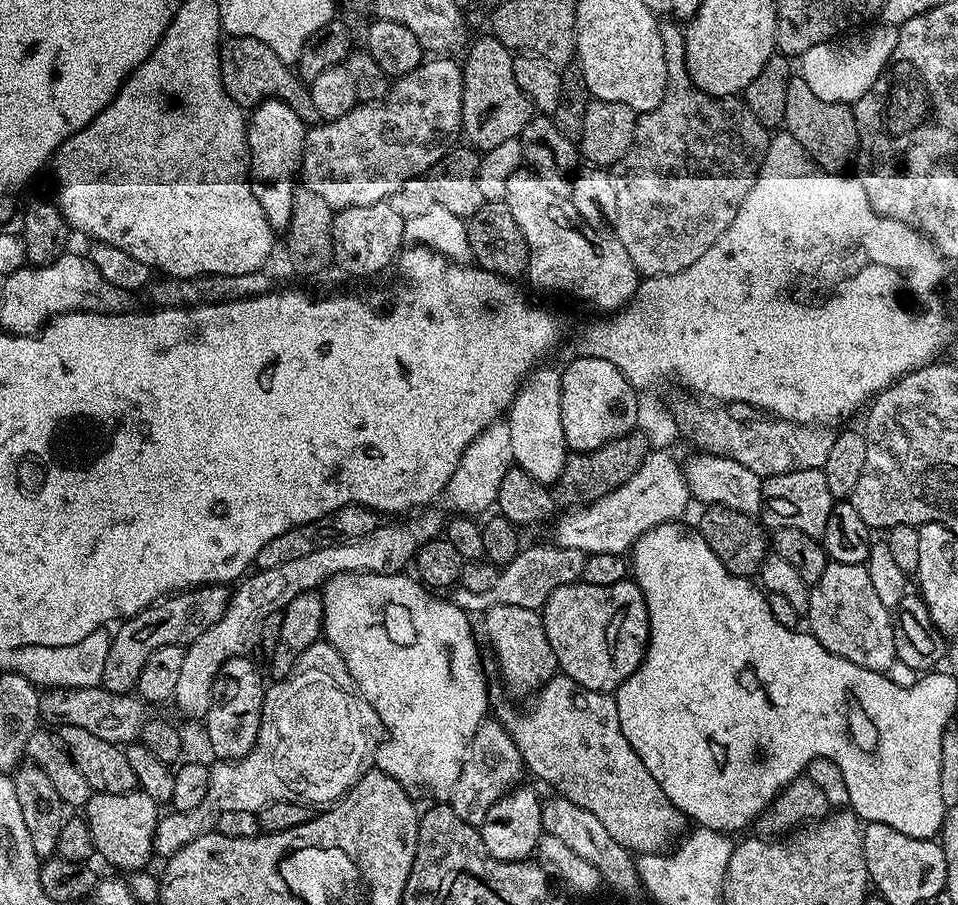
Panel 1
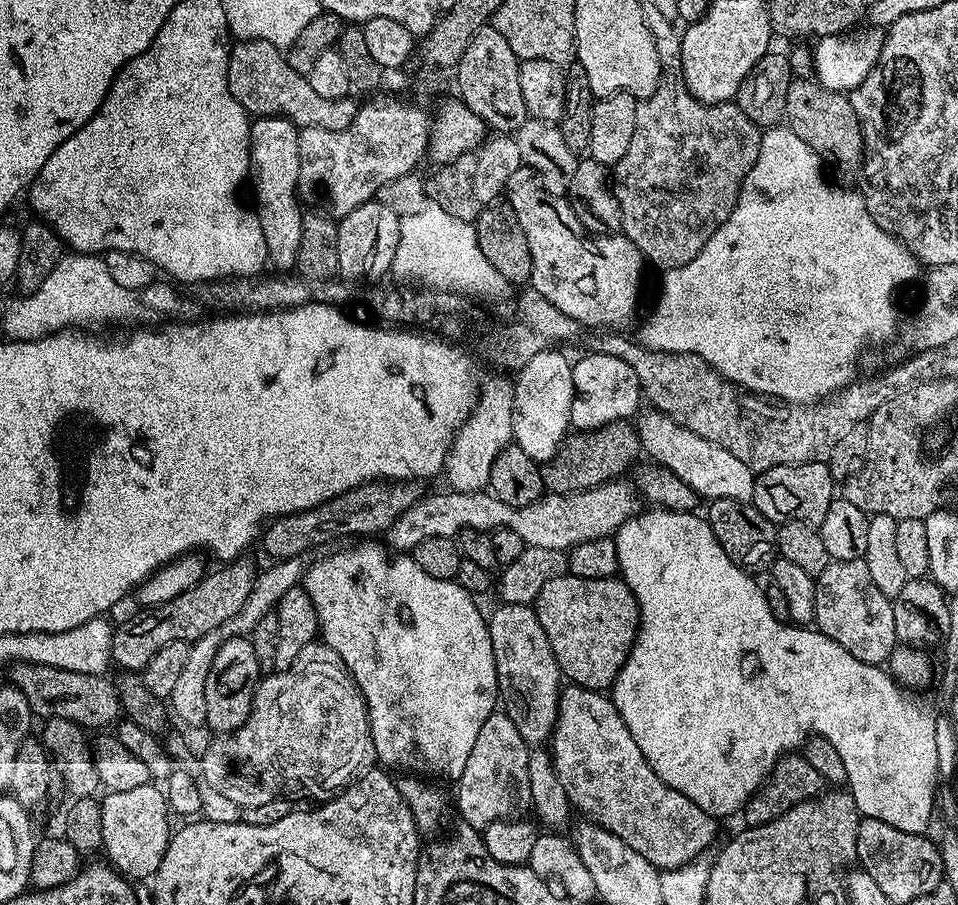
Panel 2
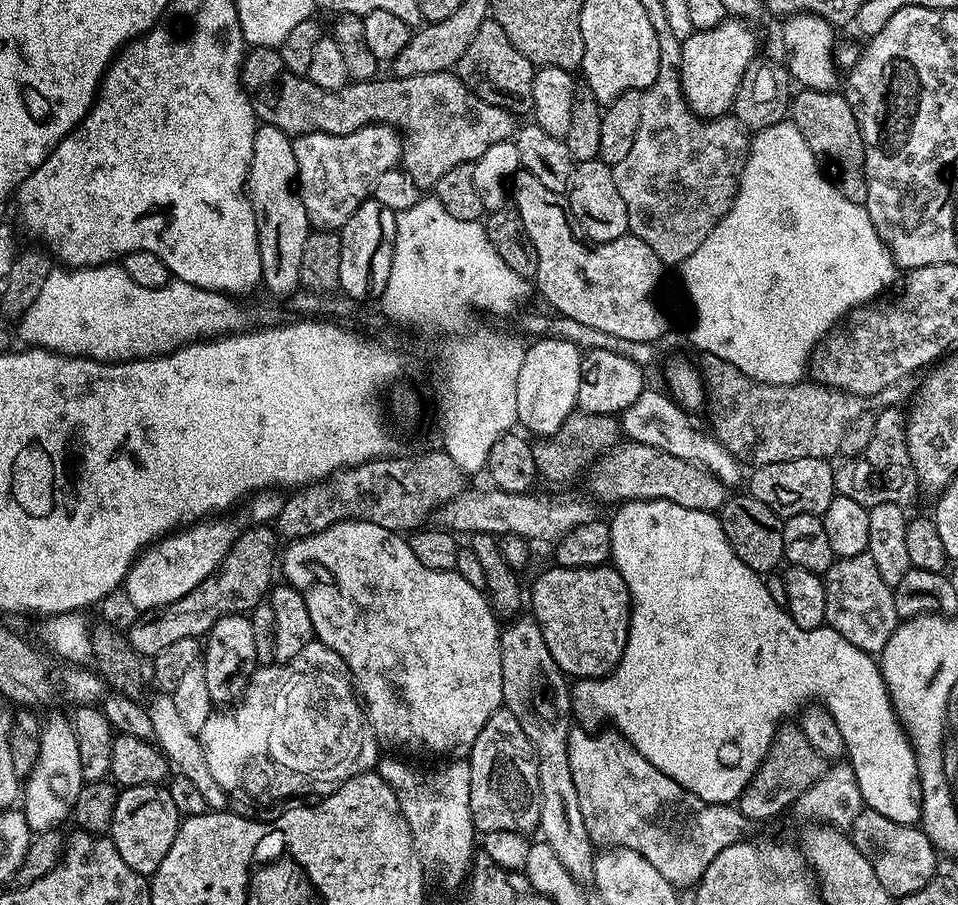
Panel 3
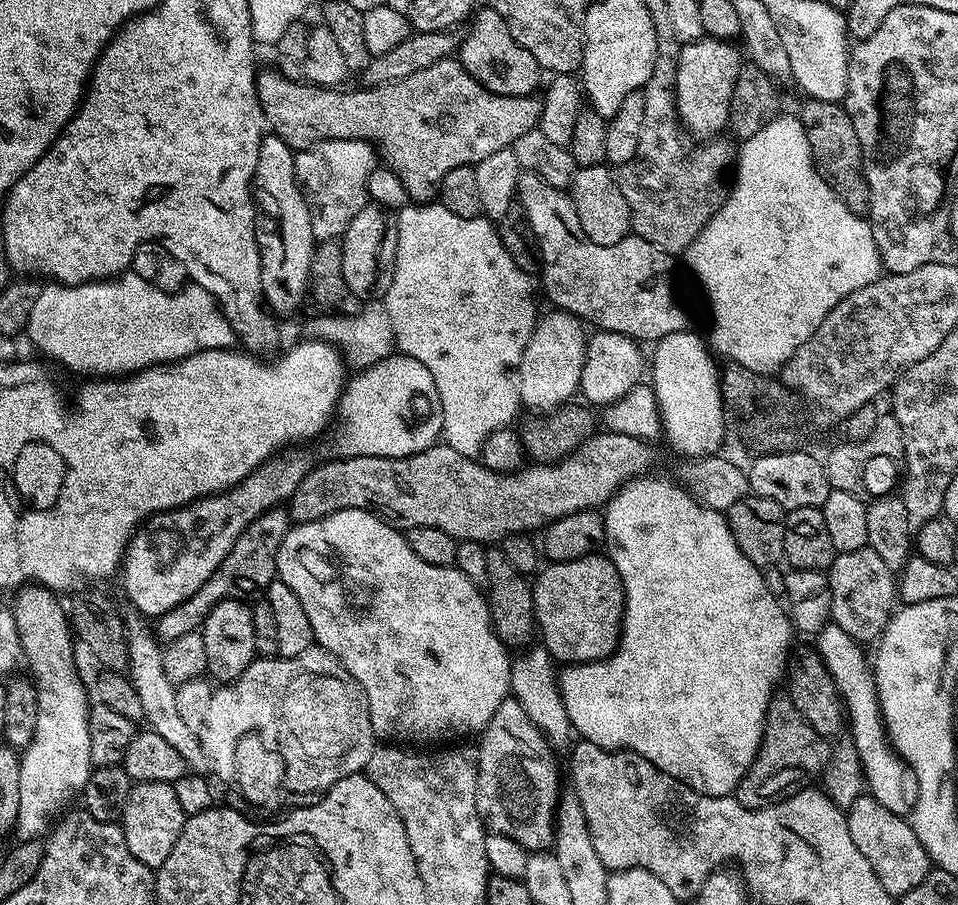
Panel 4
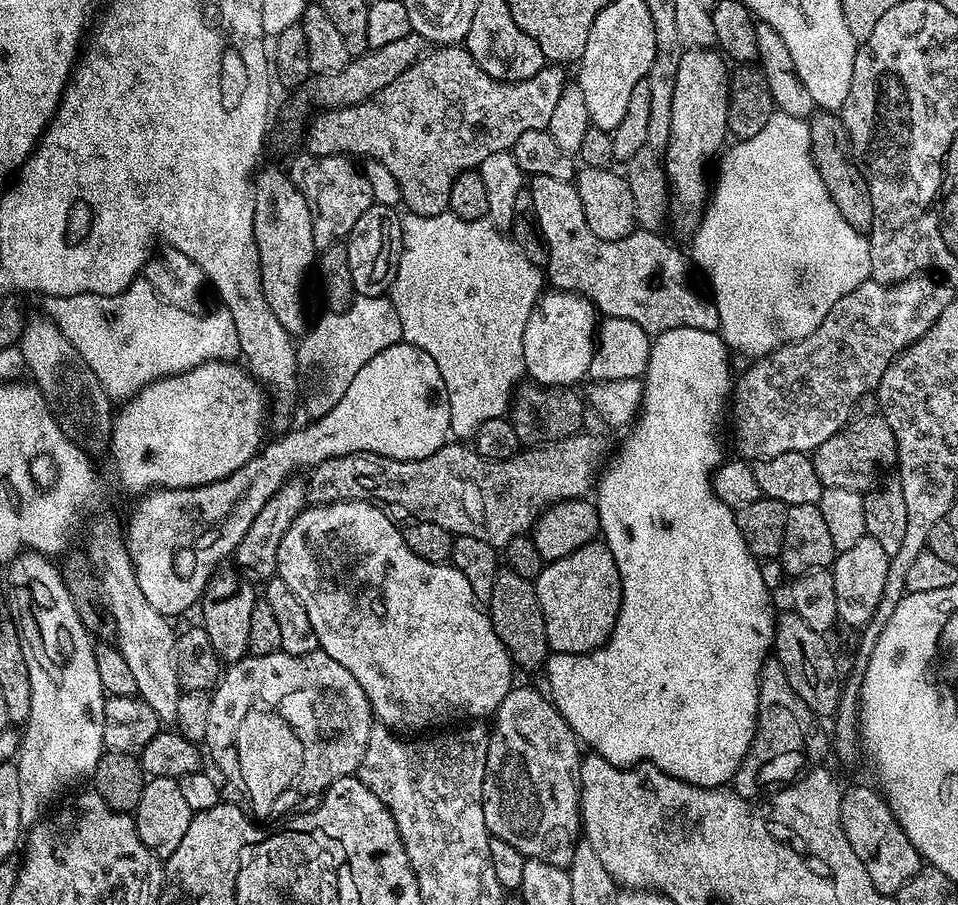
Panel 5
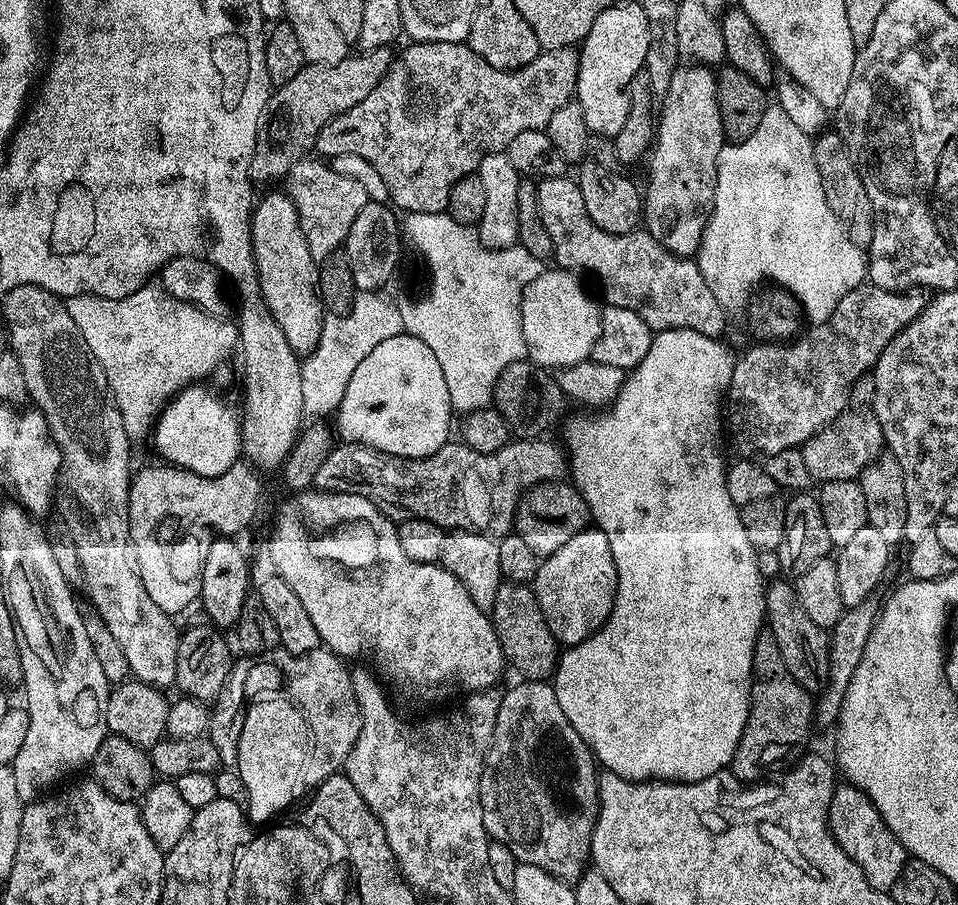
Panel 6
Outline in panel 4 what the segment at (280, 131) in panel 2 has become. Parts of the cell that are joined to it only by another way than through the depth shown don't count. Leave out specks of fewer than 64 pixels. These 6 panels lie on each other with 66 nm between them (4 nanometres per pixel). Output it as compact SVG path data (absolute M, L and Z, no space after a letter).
M275 134L265 135L258 146L258 166L252 175L256 205L256 241L262 270L262 300L277 317L296 312L310 292L310 262L314 237L310 210L296 180L296 152Z

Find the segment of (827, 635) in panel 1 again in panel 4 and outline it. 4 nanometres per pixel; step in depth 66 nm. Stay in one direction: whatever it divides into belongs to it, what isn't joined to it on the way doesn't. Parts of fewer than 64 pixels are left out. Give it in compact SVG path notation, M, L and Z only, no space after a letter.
M865 546L837 554L826 575L830 586L831 623L842 626L857 642L879 641L898 604L898 580L886 562Z

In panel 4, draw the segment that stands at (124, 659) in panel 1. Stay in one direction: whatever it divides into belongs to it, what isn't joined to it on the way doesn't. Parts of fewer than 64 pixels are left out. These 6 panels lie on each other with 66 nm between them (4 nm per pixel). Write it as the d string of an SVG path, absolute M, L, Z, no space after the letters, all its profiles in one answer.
M284 506L271 508L258 518L254 518L254 522L250 522L248 529L238 534L238 542L230 546L218 570L214 570L214 574L210 574L210 578L202 582L199 590L190 598L186 598L186 602L174 606L174 610L155 617L154 635L156 639L167 645L174 642L174 638L182 638L182 634L197 631L203 625L206 614L210 614L210 610L214 610L218 602L267 593L270 582L277 579L276 559L278 550L282 546L282 538L286 538L288 529L293 523L289 509Z

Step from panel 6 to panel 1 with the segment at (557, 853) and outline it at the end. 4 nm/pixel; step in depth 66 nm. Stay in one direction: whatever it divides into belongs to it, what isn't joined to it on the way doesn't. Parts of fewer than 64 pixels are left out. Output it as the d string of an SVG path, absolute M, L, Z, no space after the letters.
M486 718L478 726L474 738L468 743L468 749L462 762L462 774L458 774L458 782L454 782L454 790L450 803L454 814L462 818L462 822L479 826L490 806L498 802L507 792L521 783L520 775L525 775L524 759L518 754L510 734L504 729L499 719Z

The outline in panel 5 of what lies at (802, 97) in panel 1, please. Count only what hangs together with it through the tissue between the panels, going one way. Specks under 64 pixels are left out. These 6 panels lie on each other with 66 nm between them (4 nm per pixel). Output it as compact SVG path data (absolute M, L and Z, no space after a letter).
M816 110L810 116L808 133L810 134L812 160L816 164L818 174L822 178L830 198L834 198L834 206L838 206L842 218L846 218L846 222L850 222L850 226L861 230L871 229L874 206L870 202L870 190L866 186L866 178L862 174L862 170L852 159L852 143L846 134L843 120L837 113Z

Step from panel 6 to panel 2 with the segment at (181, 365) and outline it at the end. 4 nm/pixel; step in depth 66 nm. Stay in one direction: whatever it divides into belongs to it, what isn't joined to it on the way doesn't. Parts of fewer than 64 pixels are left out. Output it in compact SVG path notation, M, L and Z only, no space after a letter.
M65 254L46 274L46 282L42 282L36 290L17 295L17 300L8 304L4 312L4 332L9 341L41 340L43 336L55 336L65 330L104 330L107 324L132 324L128 326L160 326L171 321L180 312L180 296L171 288L173 285L154 282L142 290L126 290L126 286L118 286L106 270L106 262L96 254Z

